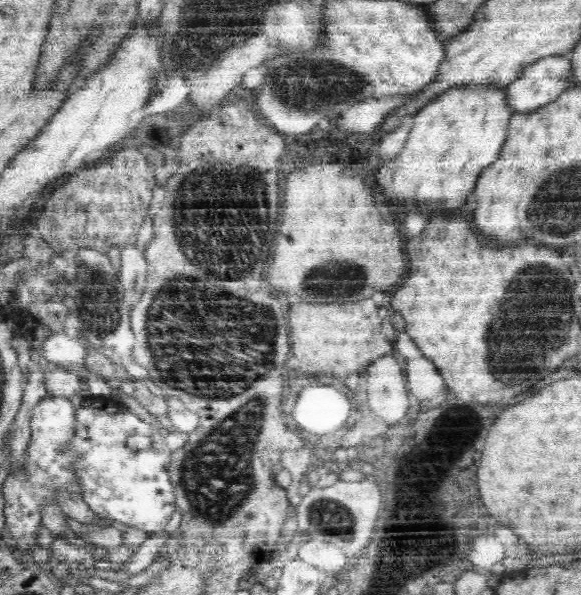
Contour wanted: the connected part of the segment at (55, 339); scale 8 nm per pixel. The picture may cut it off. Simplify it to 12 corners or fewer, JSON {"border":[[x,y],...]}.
{"border":[[53,333],[43,351],[61,369],[85,361],[85,345]]}

